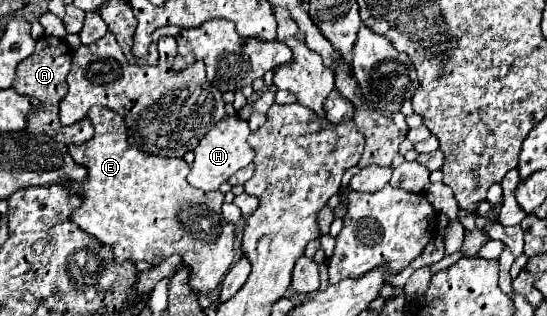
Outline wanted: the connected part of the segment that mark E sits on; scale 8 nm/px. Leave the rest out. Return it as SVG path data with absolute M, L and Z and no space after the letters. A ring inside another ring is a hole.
M94 106L88 112L88 118L92 120L94 126L94 138L86 144L72 144L70 146L70 156L74 162L82 164L88 168L88 180L78 184L78 182L64 182L72 194L84 196L84 204L72 214L72 222L78 224L82 230L98 238L100 242L112 246L116 262L150 262L150 264L160 264L172 254L178 254L186 266L192 268L190 276L190 288L194 294L208 294L218 288L222 282L224 274L230 270L232 260L234 260L234 226L224 222L222 218L222 202L224 194L220 190L216 192L202 192L192 188L186 182L188 176L188 164L182 158L162 158L162 156L152 156L144 154L136 148L132 148L126 140L126 126L124 120L102 106Z

